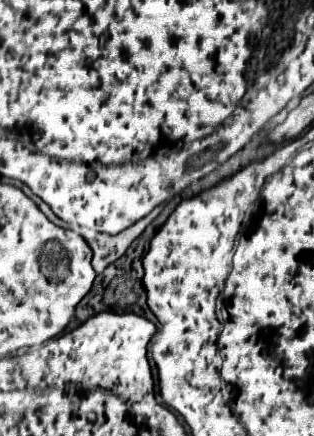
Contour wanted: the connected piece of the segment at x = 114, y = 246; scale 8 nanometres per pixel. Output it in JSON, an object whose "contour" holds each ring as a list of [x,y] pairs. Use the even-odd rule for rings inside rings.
{"contour":[[[155,208],[151,214],[147,214],[145,218],[141,218],[139,222],[135,222],[133,226],[125,228],[123,232],[109,236],[109,234],[95,234],[91,240],[87,240],[87,244],[93,250],[93,270],[97,274],[101,274],[111,262],[115,262],[119,256],[125,254],[125,250],[131,246],[131,242],[141,236],[141,232],[147,228],[147,224],[153,222],[153,218],[161,212],[161,208]]]}

